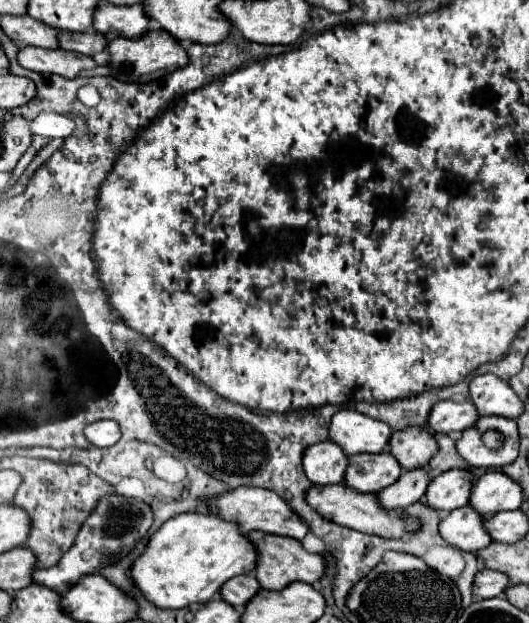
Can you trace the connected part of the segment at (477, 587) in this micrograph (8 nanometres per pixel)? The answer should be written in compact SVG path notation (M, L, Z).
M481 569L475 575L473 583L473 597L475 599L491 599L491 597L501 597L503 591L507 589L509 579L507 575L491 569Z

